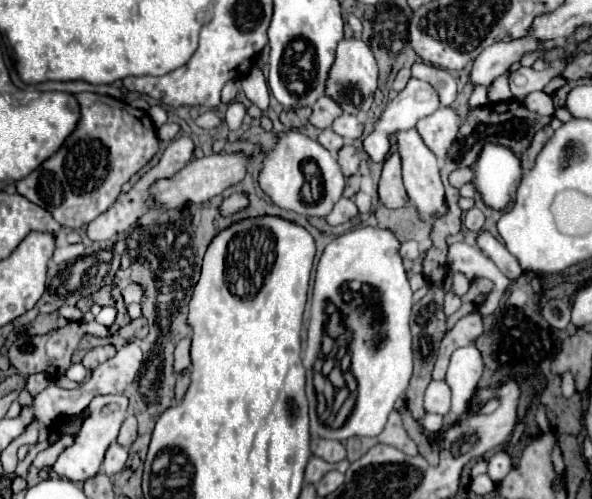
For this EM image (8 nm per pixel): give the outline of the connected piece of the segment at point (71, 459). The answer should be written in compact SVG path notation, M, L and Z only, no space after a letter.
M108 394L108 396L96 396L90 406L88 406L90 414L88 418L82 422L82 428L76 436L76 442L66 448L56 464L52 466L52 470L66 478L66 480L72 480L72 482L86 482L90 476L96 476L100 472L100 464L104 460L104 452L106 448L116 440L118 432L120 432L120 426L122 426L122 420L126 418L126 410L128 410L128 396L124 394Z

